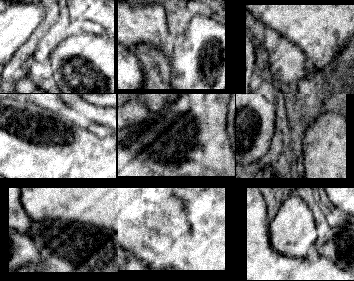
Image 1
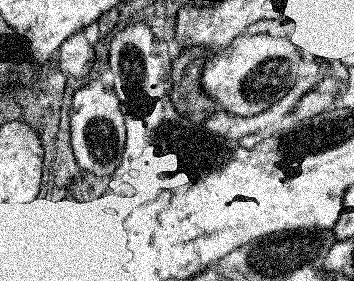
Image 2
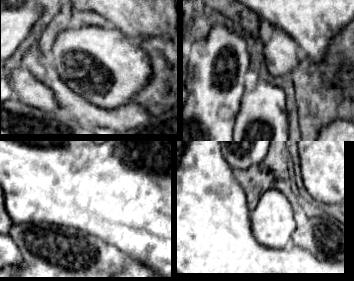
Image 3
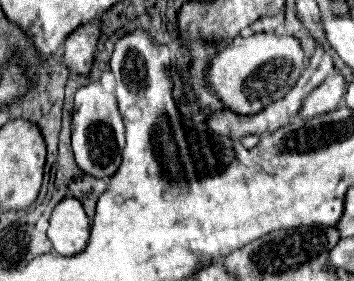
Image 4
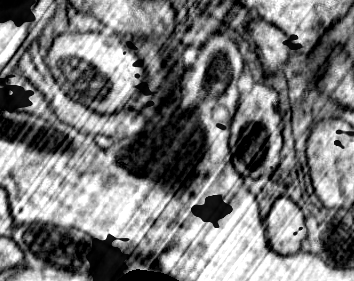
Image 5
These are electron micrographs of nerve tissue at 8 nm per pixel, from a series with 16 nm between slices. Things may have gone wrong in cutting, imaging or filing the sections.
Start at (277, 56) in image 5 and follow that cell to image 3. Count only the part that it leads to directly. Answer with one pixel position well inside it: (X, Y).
(280, 55)

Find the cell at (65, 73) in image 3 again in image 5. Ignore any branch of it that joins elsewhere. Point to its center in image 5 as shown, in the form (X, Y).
(119, 75)

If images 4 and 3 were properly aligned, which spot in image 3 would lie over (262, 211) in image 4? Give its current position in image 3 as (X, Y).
(85, 206)

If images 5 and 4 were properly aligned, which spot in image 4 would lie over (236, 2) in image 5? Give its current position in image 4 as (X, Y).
(117, 2)

